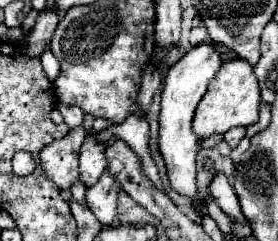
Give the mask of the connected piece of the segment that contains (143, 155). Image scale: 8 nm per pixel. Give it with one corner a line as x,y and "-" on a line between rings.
129,116
125,122
109,128
109,130
99,132
99,138
101,138
103,142
109,140
111,136
121,138
121,140
125,140
125,142
129,144
129,148
137,154
139,162
143,164
143,166
141,166
143,174
151,180
151,184
153,184
159,192
167,194
165,188
163,188
161,176
159,176
157,164
155,164
155,160
151,158
151,152
149,152
149,144
147,144
147,140
149,140
149,124
147,124
145,116

